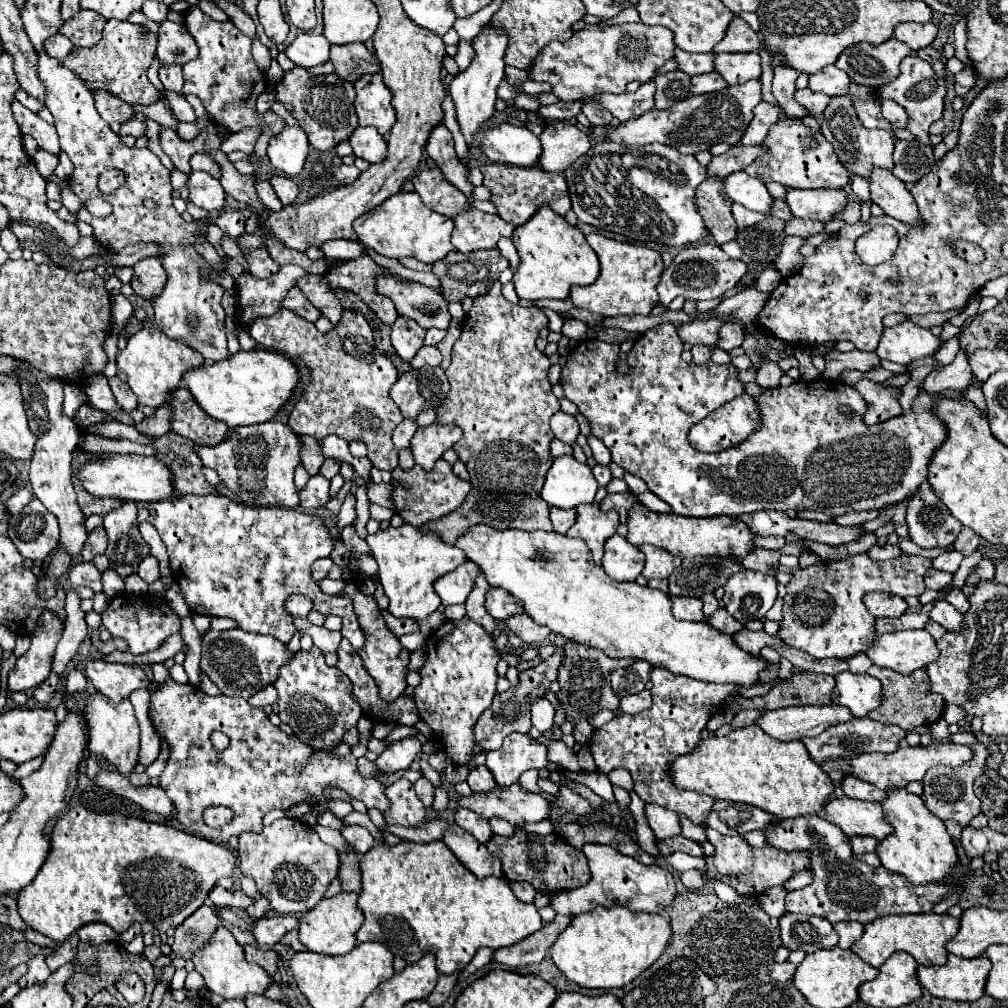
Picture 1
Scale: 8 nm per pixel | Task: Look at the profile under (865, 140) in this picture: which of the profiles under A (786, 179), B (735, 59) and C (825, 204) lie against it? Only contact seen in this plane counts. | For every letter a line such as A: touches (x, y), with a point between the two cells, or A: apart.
A: touches (833, 149)
B: apart
C: apart

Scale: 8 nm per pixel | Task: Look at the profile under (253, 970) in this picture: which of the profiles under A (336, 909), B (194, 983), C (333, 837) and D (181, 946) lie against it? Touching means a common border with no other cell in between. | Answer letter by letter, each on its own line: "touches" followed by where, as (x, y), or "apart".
A: apart
B: touches (202, 977)
C: apart
D: touches (206, 941)

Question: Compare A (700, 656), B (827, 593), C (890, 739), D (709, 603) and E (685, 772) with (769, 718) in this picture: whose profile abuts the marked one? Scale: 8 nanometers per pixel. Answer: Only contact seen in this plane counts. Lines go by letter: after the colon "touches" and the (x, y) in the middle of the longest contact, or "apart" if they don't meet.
A: apart
B: apart
C: touches (827, 728)
D: apart
E: touches (774, 737)

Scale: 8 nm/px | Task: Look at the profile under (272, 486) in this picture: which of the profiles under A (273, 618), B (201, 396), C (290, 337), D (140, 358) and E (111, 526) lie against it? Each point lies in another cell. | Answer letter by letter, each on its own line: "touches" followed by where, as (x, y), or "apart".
A: touches (263, 506)
B: touches (252, 424)
C: touches (293, 430)
D: apart
E: apart

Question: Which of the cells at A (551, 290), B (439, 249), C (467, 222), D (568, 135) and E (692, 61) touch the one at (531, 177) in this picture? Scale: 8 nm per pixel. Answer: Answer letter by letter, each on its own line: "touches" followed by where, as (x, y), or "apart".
A: touches (536, 211)
B: apart
C: touches (505, 221)
D: touches (549, 170)
E: apart

